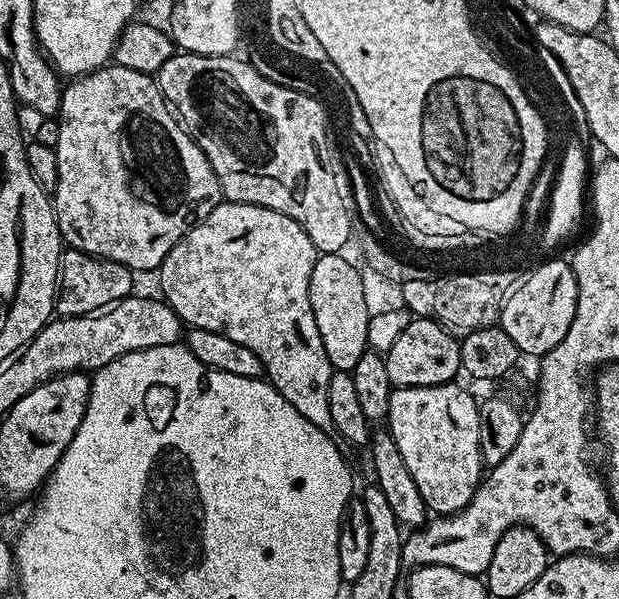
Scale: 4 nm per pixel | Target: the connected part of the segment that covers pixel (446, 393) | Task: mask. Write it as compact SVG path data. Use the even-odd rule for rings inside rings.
M452 381L442 383L436 387L396 387L392 390L389 397L389 409L385 420L386 430L390 431L393 441L397 445L397 449L401 449L401 457L405 457L405 466L408 467L409 473L413 473L413 481L417 481L417 489L421 493L421 497L427 503L428 512L434 513L436 516L453 515L461 510L465 505L469 505L469 501L474 497L476 489L479 488L481 480L485 475L485 464L483 454L479 448L479 408L480 404L475 403L475 399L463 387L458 387L458 382Z

